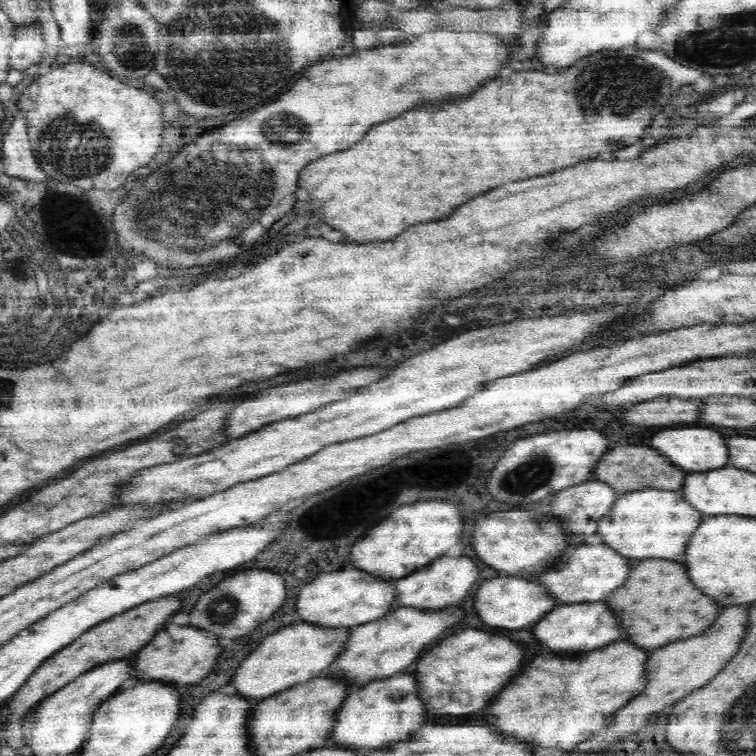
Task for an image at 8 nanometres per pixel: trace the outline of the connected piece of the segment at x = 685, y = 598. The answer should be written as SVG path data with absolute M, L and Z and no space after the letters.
M644 560L634 566L626 586L612 594L608 606L618 614L626 634L642 648L658 648L680 638L698 636L718 618L718 604L690 582L682 564L670 560Z

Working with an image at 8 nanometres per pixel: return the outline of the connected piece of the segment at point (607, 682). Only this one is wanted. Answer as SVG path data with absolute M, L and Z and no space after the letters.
M614 642L606 648L592 650L582 658L558 658L552 654L542 654L534 658L528 668L488 706L486 720L494 730L514 734L524 742L534 742L540 748L564 748L574 750L576 744L588 740L598 730L612 724L612 716L618 708L626 706L634 696L642 694L646 688L646 664L648 652L638 648L634 642Z

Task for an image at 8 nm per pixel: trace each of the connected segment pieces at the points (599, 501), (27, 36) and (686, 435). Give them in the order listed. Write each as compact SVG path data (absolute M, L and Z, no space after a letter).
M590 480L552 494L549 512L562 521L562 525L566 529L566 535L570 537L570 542L590 543L596 539L596 522L610 512L610 506L616 502L619 496L620 494L614 492L614 488L609 484Z
M40 22L15 26L14 40L9 52L11 68L24 71L32 64L40 64L42 54L46 51L46 45L41 36Z
M692 426L692 428L670 428L662 430L652 438L652 446L662 452L670 462L674 462L682 470L690 472L702 472L702 470L714 470L720 466L726 466L730 462L730 454L726 448L726 440L720 432L704 428L704 426Z

